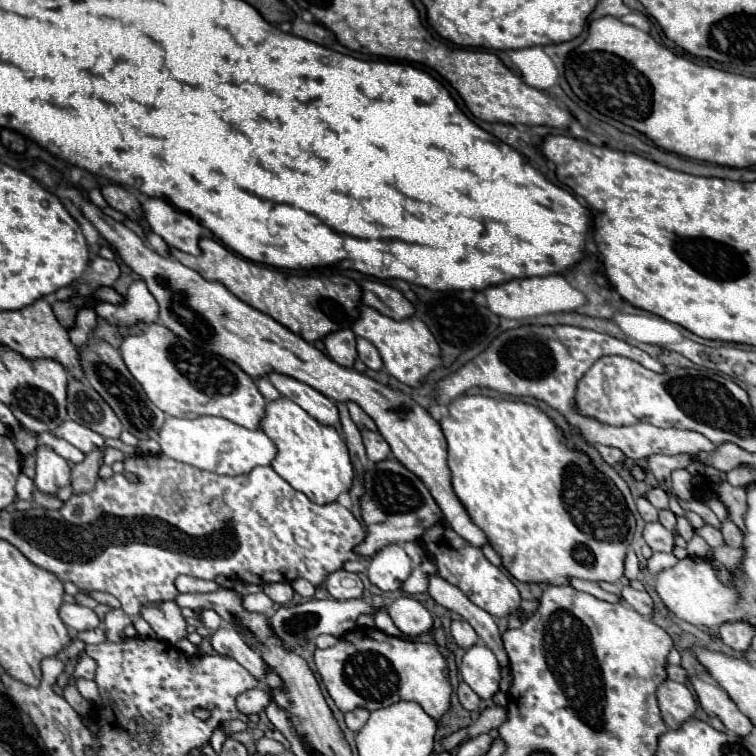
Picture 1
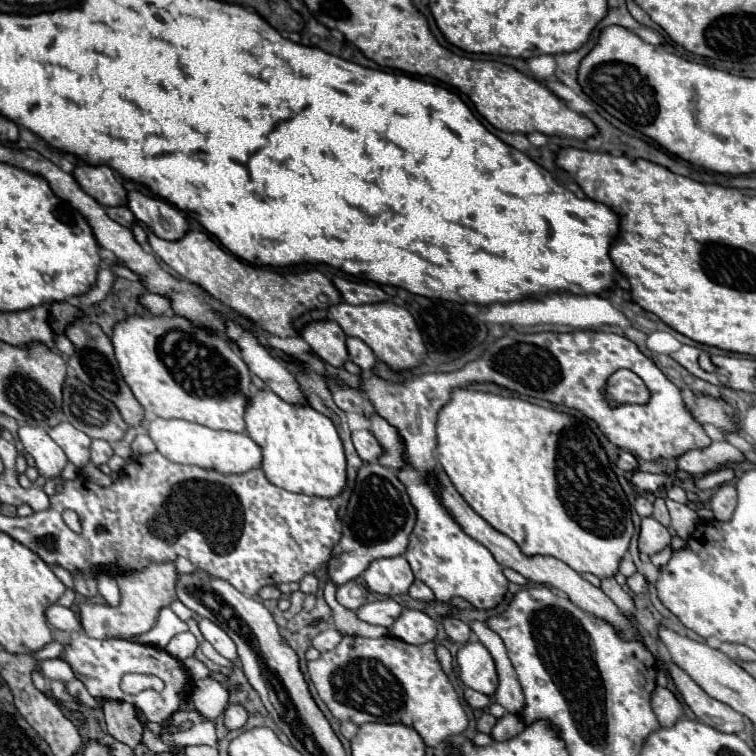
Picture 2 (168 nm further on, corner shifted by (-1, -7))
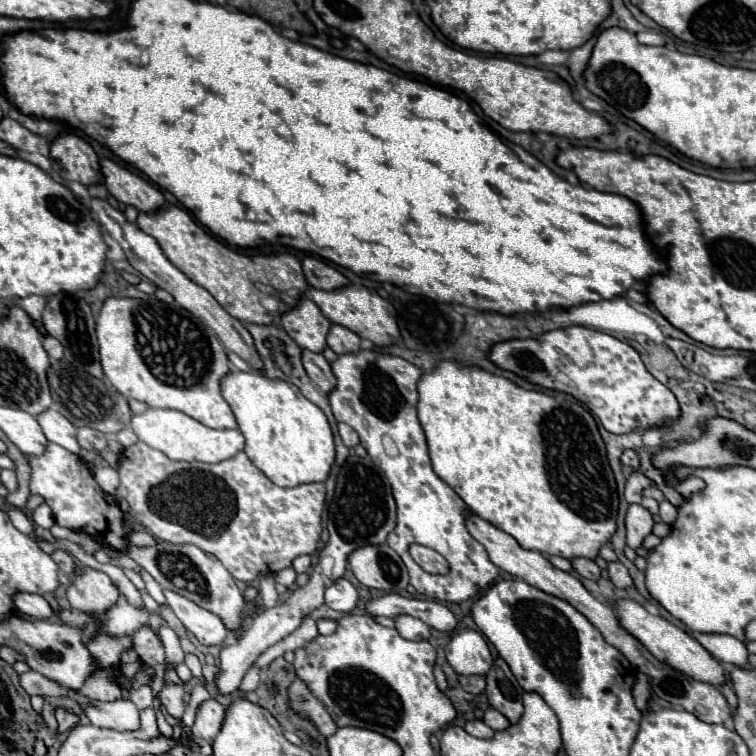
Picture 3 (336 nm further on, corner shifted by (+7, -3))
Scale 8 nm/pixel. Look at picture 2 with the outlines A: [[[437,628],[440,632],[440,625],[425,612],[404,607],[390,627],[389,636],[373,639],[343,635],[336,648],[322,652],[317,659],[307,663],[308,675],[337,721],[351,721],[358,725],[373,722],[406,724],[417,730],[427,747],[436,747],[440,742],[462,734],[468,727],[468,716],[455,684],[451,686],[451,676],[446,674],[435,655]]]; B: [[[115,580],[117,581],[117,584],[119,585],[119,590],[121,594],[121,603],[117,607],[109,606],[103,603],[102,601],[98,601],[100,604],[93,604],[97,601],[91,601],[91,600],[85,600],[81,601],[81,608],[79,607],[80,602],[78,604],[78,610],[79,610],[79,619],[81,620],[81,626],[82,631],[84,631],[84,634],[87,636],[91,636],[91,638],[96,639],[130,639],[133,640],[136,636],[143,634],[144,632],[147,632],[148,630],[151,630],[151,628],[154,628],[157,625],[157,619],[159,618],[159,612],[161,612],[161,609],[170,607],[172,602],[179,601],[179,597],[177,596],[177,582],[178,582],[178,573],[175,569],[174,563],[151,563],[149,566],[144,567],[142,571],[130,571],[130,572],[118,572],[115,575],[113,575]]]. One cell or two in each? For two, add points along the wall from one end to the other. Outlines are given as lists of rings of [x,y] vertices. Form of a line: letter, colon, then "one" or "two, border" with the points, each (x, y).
A: two, border (390, 635), (407, 643), (417, 645), (436, 640)
B: one

